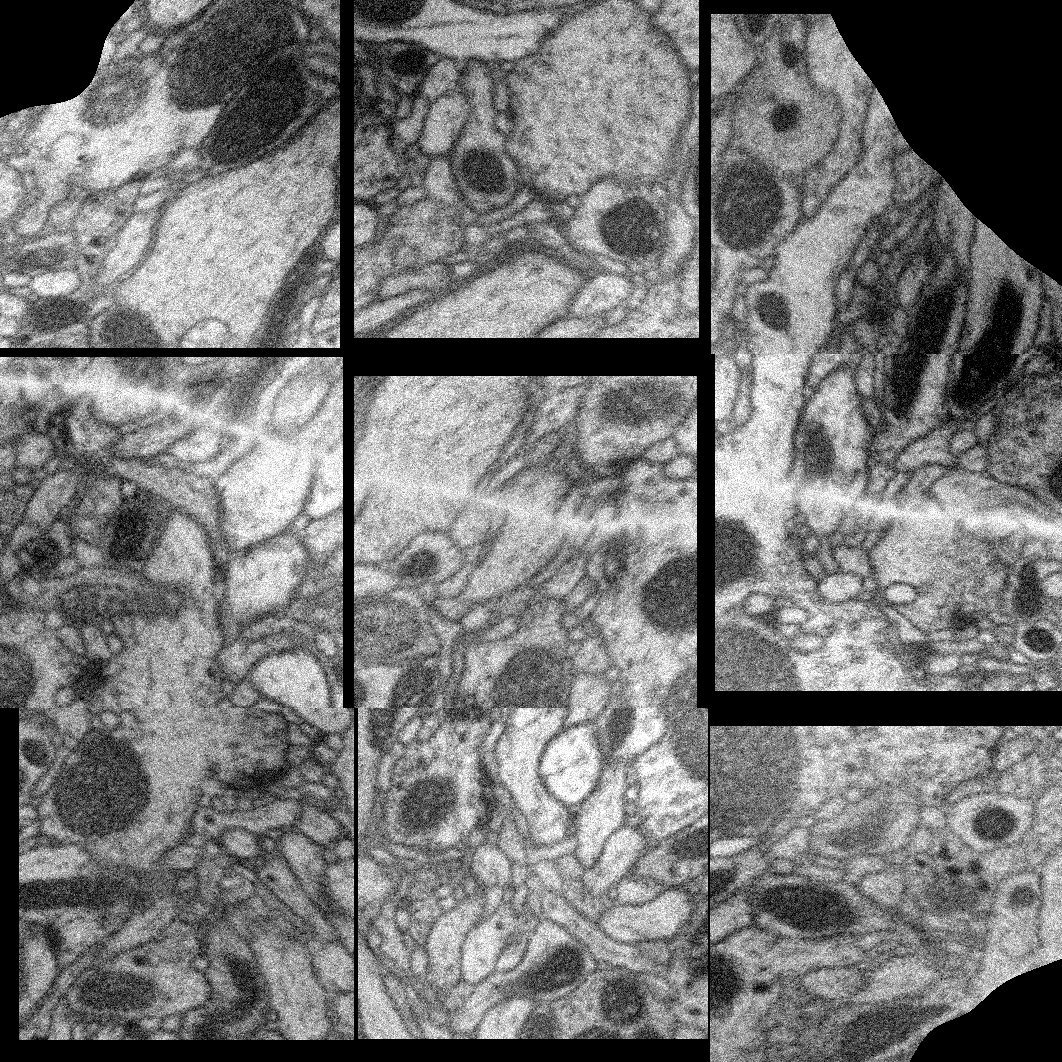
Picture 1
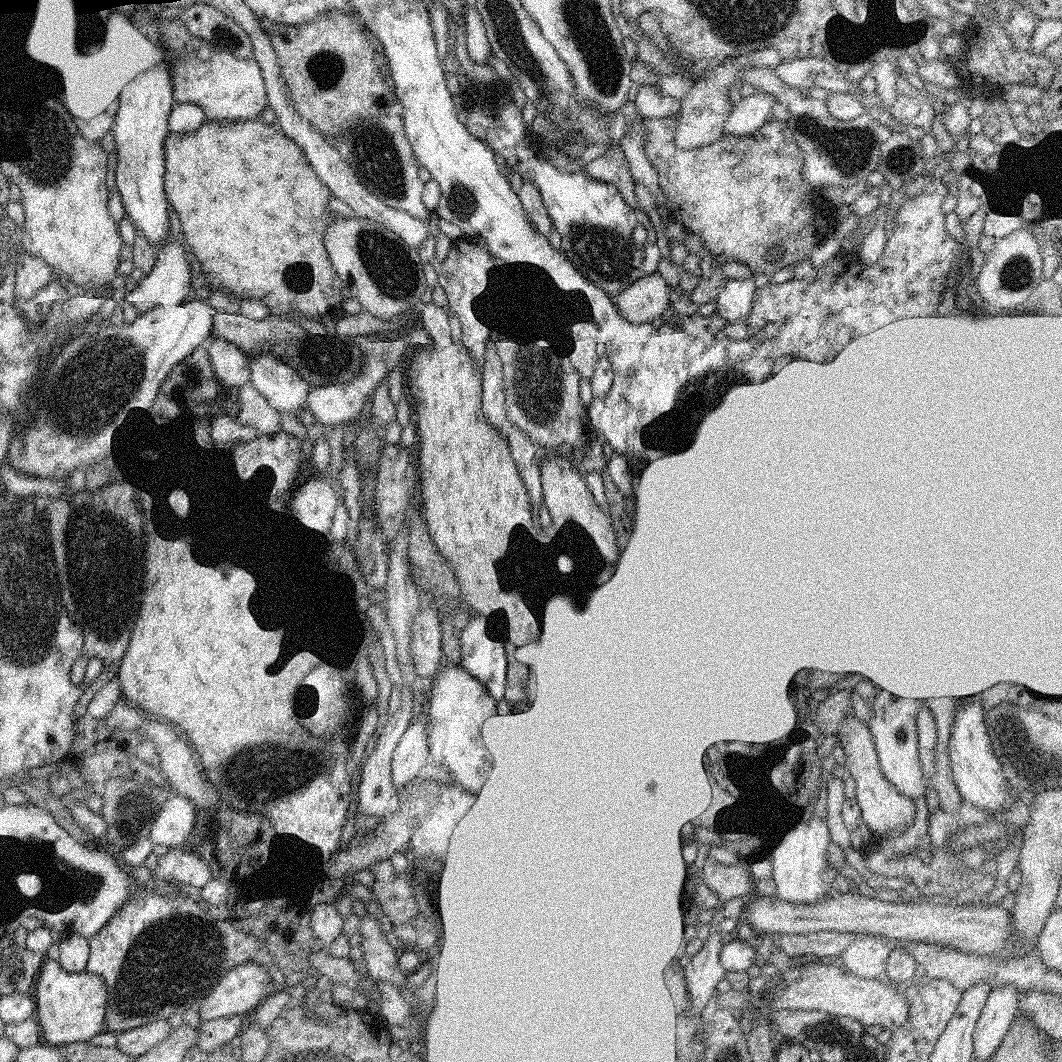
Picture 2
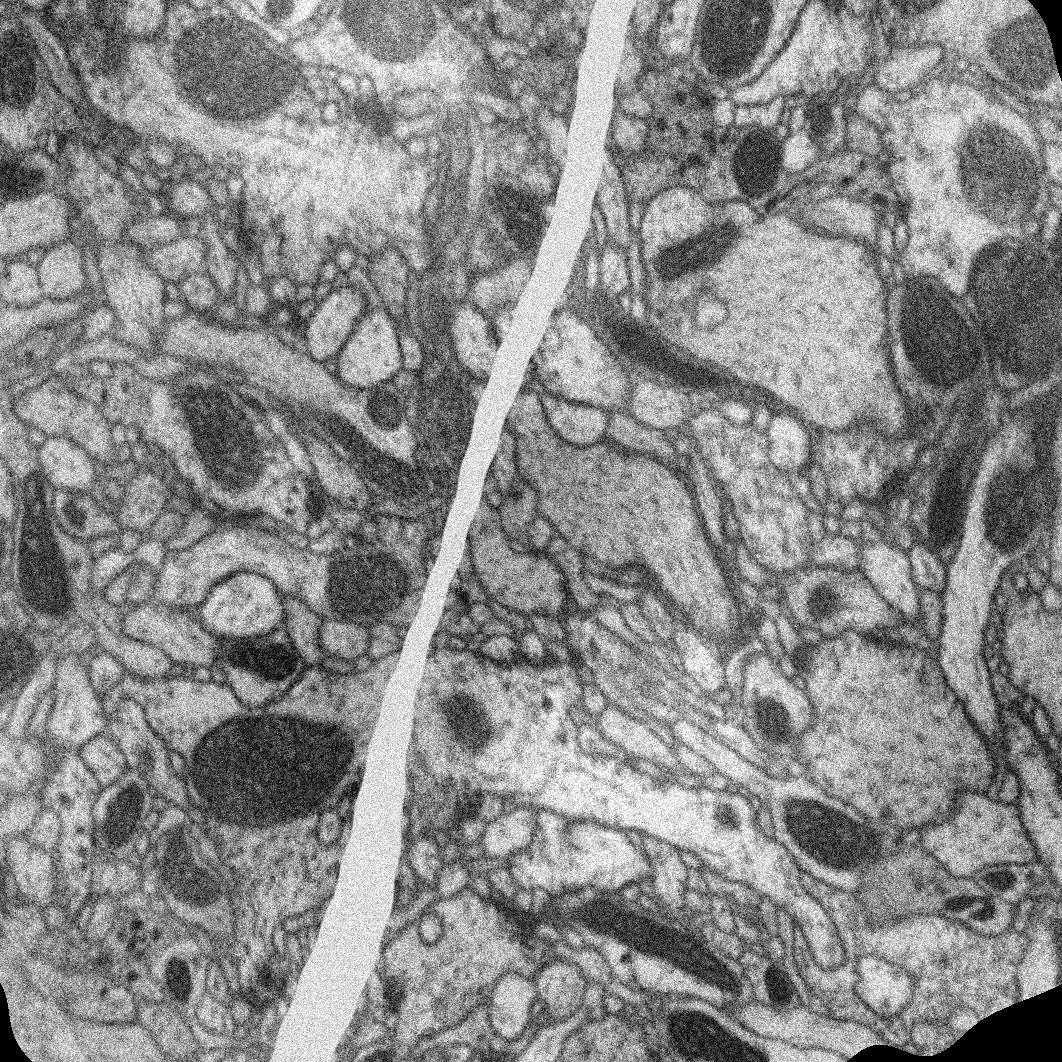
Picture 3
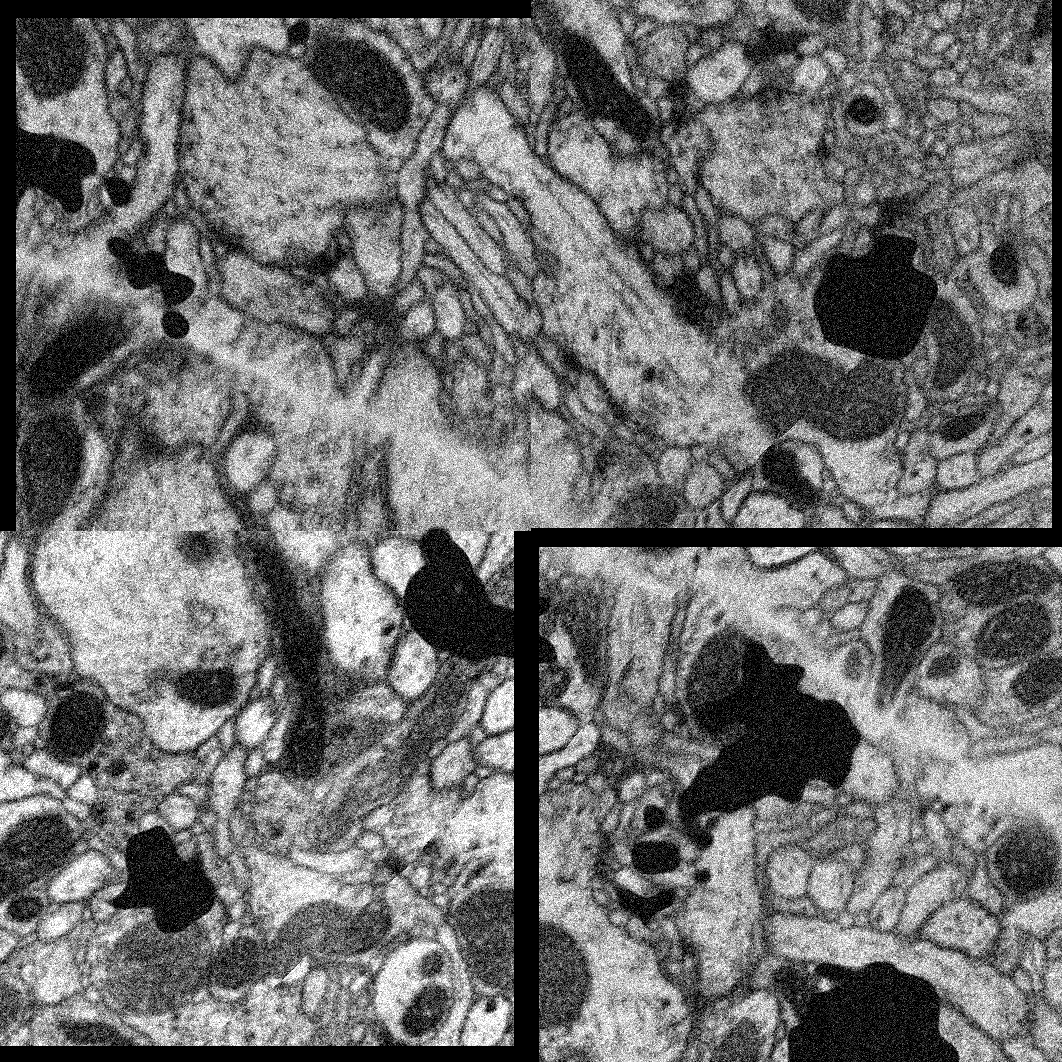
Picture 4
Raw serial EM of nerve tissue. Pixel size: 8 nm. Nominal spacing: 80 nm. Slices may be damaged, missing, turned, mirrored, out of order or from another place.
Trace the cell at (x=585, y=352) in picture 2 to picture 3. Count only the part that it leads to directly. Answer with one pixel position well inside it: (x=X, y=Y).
(x=633, y=735)

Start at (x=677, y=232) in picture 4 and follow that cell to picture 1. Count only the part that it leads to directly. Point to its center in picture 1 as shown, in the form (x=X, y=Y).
(x=823, y=512)

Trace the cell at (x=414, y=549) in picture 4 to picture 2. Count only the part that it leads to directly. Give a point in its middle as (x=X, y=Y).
(x=484, y=656)

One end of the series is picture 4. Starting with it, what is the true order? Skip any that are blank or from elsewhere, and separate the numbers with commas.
4, 3, 1, 2

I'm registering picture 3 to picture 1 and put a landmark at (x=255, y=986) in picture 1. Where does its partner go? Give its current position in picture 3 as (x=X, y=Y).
(x=29, y=187)

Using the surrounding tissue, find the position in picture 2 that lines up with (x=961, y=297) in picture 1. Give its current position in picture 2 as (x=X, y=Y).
(x=516, y=9)

